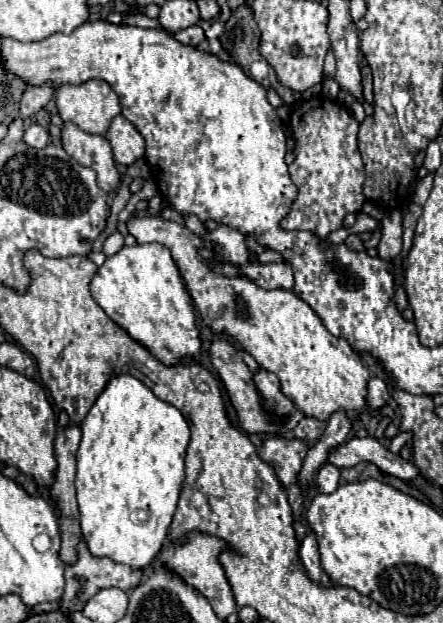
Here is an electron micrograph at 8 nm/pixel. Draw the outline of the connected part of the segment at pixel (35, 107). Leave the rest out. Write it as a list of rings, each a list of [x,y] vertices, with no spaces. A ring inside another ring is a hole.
[[[45,82],[41,86],[27,86],[27,92],[23,94],[23,100],[19,104],[19,116],[29,118],[31,114],[39,112],[53,98],[53,94],[55,90],[51,82]]]

